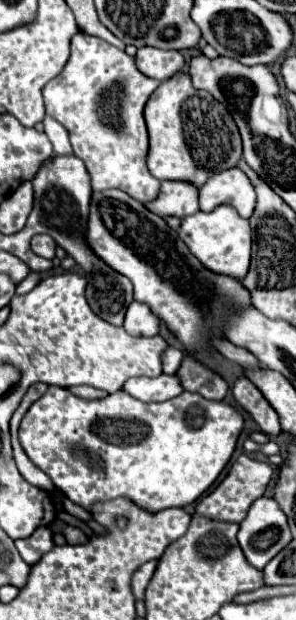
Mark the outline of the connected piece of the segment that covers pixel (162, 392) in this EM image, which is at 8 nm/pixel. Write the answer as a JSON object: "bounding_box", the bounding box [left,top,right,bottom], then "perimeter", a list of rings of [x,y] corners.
{"bounding_box":[122,375,184,401],"perimeter":[[[160,375],[156,379],[128,379],[122,391],[140,401],[164,401],[180,395],[184,389],[176,381],[176,375]]]}

